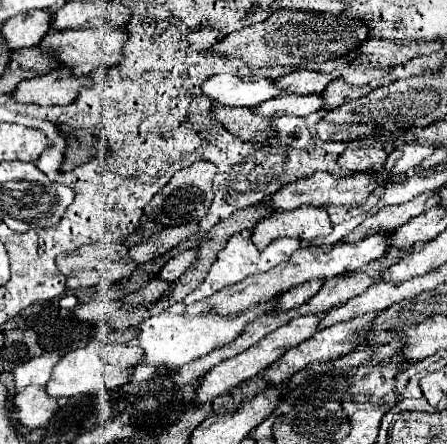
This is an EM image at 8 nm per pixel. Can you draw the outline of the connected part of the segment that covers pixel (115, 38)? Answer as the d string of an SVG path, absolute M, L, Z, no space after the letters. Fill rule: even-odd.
M117 27L103 29L65 29L49 33L39 45L49 45L49 49L57 49L61 53L61 63L69 65L73 73L87 75L99 67L113 67L123 59L123 45L127 41L127 31Z

